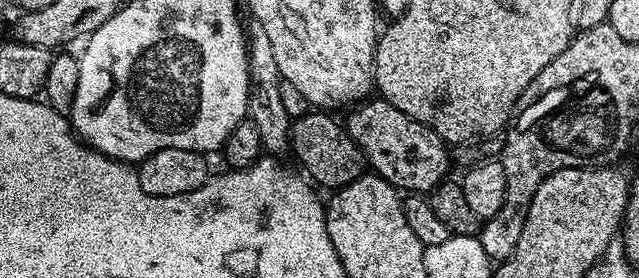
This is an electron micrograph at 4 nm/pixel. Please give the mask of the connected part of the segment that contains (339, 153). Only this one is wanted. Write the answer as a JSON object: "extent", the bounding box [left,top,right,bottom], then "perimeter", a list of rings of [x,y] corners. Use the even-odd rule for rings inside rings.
{"extent":[290,111,366,191],"perimeter":[[[309,111],[295,118],[290,125],[291,156],[294,155],[300,160],[299,168],[317,186],[325,185],[328,191],[354,183],[354,179],[363,177],[366,172],[363,151],[357,147],[354,139],[350,139],[347,128],[341,122],[339,125],[332,117],[335,116],[328,111]]]}

